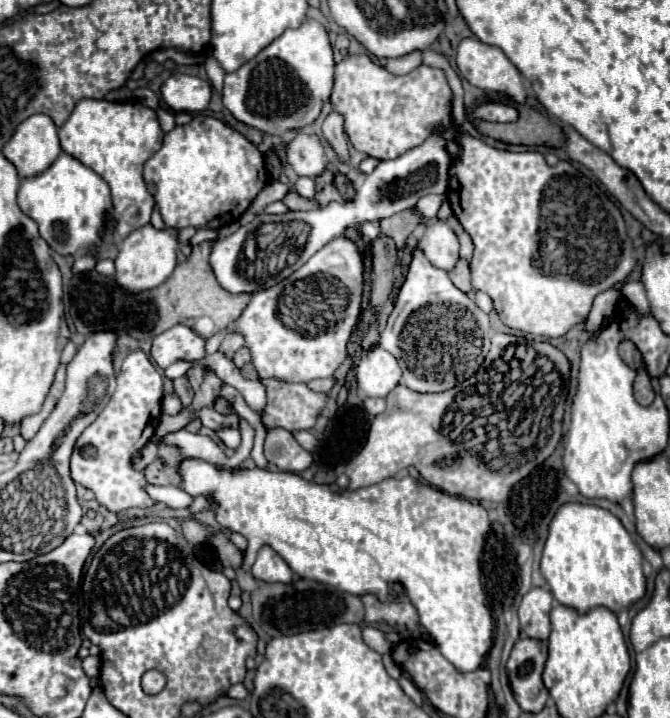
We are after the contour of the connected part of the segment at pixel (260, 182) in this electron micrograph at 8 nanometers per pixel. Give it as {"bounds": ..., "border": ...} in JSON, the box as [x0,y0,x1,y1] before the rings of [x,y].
{"bounds":[144,116,268,230],"border":[[[196,116],[190,124],[176,126],[164,136],[162,148],[144,164],[144,180],[160,208],[166,226],[194,226],[200,230],[220,228],[224,224],[236,222],[246,212],[256,194],[266,186],[268,176],[264,168],[264,156],[250,140],[218,118]]]}

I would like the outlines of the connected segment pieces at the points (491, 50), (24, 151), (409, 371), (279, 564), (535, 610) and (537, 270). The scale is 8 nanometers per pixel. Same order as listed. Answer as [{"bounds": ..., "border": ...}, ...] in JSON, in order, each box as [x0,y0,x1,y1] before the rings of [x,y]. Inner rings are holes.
[{"bounds":[458,38,526,104],"border":[[[464,38],[458,46],[458,70],[472,84],[488,92],[506,92],[514,102],[522,104],[526,100],[526,82],[522,82],[522,74],[518,68],[506,58],[506,54],[490,44],[480,42],[478,38]]]},{"bounds":[4,114,60,176],"border":[[[32,114],[20,122],[12,138],[4,144],[4,156],[16,166],[20,176],[46,170],[60,152],[58,128],[46,114]]]},{"bounds":[380,248,490,392],"border":[[[416,248],[394,310],[380,334],[380,346],[398,360],[402,382],[410,390],[444,392],[468,380],[484,362],[490,348],[490,320],[466,292],[452,284],[446,270],[434,268]]]},{"bounds":[252,546,292,582],"border":[[[262,546],[260,548],[258,558],[256,558],[254,566],[252,566],[252,574],[256,578],[266,580],[266,582],[290,582],[292,580],[290,566],[270,546]]]},{"bounds":[518,588,554,640],"border":[[[532,588],[524,598],[522,604],[518,608],[518,616],[520,616],[520,626],[522,632],[528,638],[536,638],[536,640],[546,640],[550,634],[550,606],[552,606],[554,598],[552,592],[546,588]]]},{"bounds":[448,130,636,338],"border":[[[448,130],[450,154],[454,158],[448,198],[452,212],[474,242],[474,256],[470,260],[472,286],[492,298],[494,310],[508,328],[546,338],[560,338],[572,326],[586,320],[598,292],[624,282],[636,264],[632,240],[626,234],[620,210],[600,186],[570,162],[548,166],[540,152],[496,150],[464,132],[460,134],[464,150],[456,156],[452,138],[454,134]]]}]

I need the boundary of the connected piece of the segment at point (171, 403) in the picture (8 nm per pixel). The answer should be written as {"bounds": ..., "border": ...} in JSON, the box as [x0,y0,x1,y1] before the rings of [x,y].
{"bounds":[164,394,182,416],"border":[[[168,394],[166,400],[164,400],[164,414],[170,414],[170,416],[176,416],[182,408],[182,402],[176,394]]]}

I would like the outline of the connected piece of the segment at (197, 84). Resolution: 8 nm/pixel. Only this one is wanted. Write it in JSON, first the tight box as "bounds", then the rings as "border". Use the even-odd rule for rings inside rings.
{"bounds":[162,74,212,112],"border":[[[172,74],[162,84],[164,102],[176,112],[202,112],[208,108],[212,88],[208,82],[190,74]]]}

